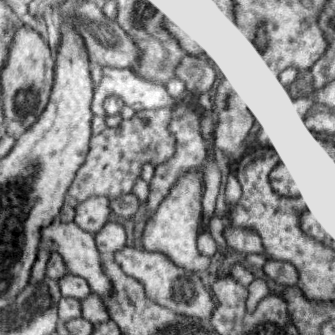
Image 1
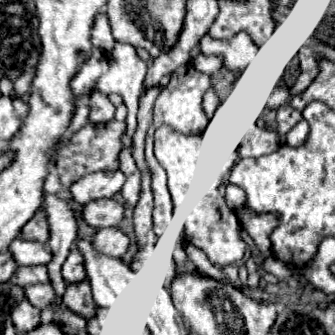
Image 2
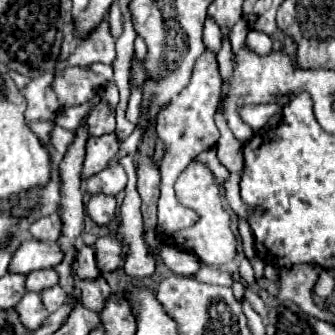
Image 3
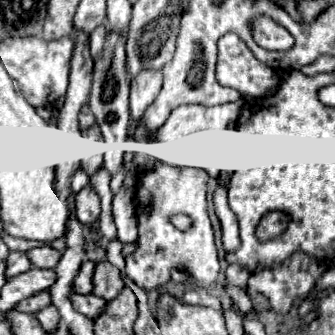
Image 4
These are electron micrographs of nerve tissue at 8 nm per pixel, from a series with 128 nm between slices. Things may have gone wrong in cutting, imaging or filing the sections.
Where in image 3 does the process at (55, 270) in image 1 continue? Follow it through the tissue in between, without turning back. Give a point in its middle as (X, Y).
(50, 229)

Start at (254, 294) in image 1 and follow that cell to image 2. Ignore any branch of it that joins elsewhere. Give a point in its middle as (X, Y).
(203, 263)

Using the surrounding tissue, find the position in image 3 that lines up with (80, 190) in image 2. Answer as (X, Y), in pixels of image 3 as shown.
(91, 195)

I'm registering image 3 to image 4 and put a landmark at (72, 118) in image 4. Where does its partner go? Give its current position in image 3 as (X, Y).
(79, 137)

